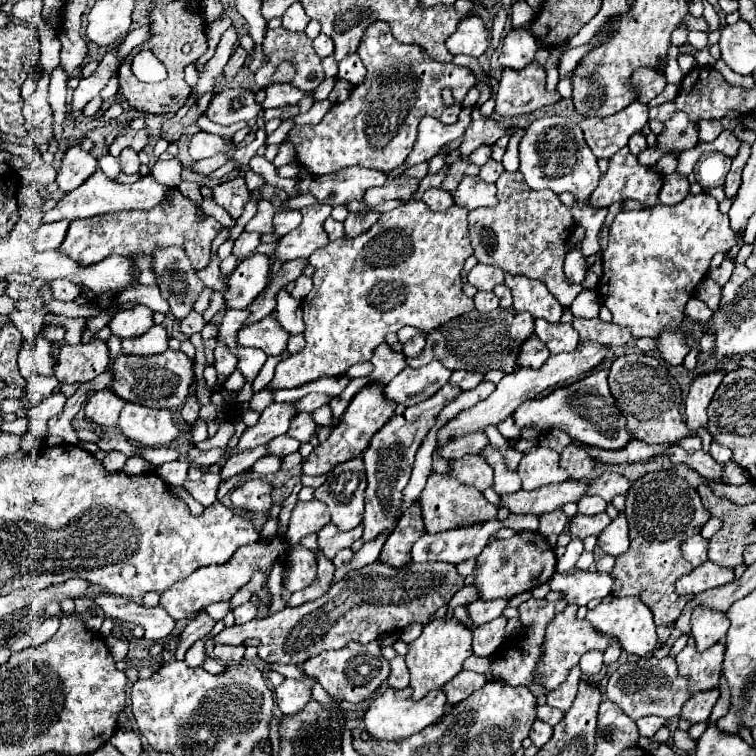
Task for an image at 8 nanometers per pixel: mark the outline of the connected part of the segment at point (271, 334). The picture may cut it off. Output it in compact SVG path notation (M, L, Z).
M274 317L248 325L238 333L240 345L262 349L266 355L282 355L288 339L290 339L290 333L284 331Z

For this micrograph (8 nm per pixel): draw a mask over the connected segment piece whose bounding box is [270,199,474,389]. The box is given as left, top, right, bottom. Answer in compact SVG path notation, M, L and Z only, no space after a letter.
M418 199L382 213L382 217L368 231L354 239L340 237L330 241L326 247L316 249L308 257L308 263L314 267L314 285L308 297L302 301L306 347L298 355L290 355L276 365L276 373L270 385L276 383L276 389L294 389L320 377L344 375L352 365L370 361L372 351L384 343L388 333L396 333L404 325L416 327L420 333L430 333L442 323L472 311L474 299L466 297L462 291L460 277L464 261L474 255L466 217L468 211L462 211L462 207L452 205L446 211L434 213Z

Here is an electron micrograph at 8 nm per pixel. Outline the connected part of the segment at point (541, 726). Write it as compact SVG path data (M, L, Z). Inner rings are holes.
M536 719L534 725L532 725L532 729L530 729L530 739L532 739L532 743L536 747L542 747L544 743L548 743L548 739L552 737L552 734L553 728L546 727L546 723L542 723L540 719Z

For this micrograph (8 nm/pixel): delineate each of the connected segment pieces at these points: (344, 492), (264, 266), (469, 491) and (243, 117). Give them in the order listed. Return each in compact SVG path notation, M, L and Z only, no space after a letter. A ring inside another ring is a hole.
M362 457L340 463L326 479L324 485L316 489L316 499L324 501L330 509L332 523L338 529L354 529L364 517L364 489L366 489L366 469Z
M254 255L244 259L228 279L228 291L224 293L226 309L246 309L258 291L266 287L270 273L270 259L266 255Z
M438 473L430 475L430 479L420 495L420 507L424 513L426 533L438 533L438 531L446 531L446 529L456 529L460 525L496 519L496 511L498 511L498 507L488 503L478 489L466 487L460 481L450 479L448 475L438 475Z
M226 87L214 95L206 109L206 117L218 125L234 125L240 121L250 121L258 115L260 105L254 99L252 91L238 87Z

